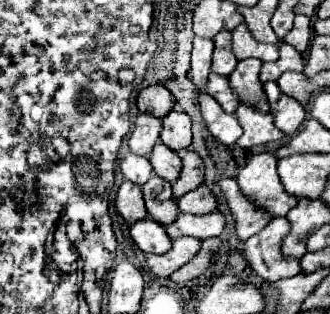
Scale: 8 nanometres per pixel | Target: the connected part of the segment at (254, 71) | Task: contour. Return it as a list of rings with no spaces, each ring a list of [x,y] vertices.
[[[246,59],[238,63],[238,69],[234,69],[234,73],[228,77],[230,79],[230,87],[234,91],[234,95],[240,99],[240,103],[250,105],[254,109],[258,109],[260,113],[268,113],[268,99],[264,95],[262,83],[258,79],[262,61],[258,59]]]

